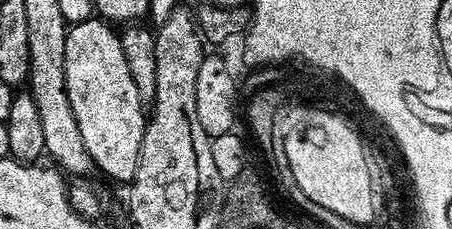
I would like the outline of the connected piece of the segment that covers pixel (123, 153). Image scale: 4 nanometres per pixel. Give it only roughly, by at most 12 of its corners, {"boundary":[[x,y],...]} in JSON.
{"boundary":[[71,25],[66,90],[97,169],[131,182],[146,105],[117,29]]}

